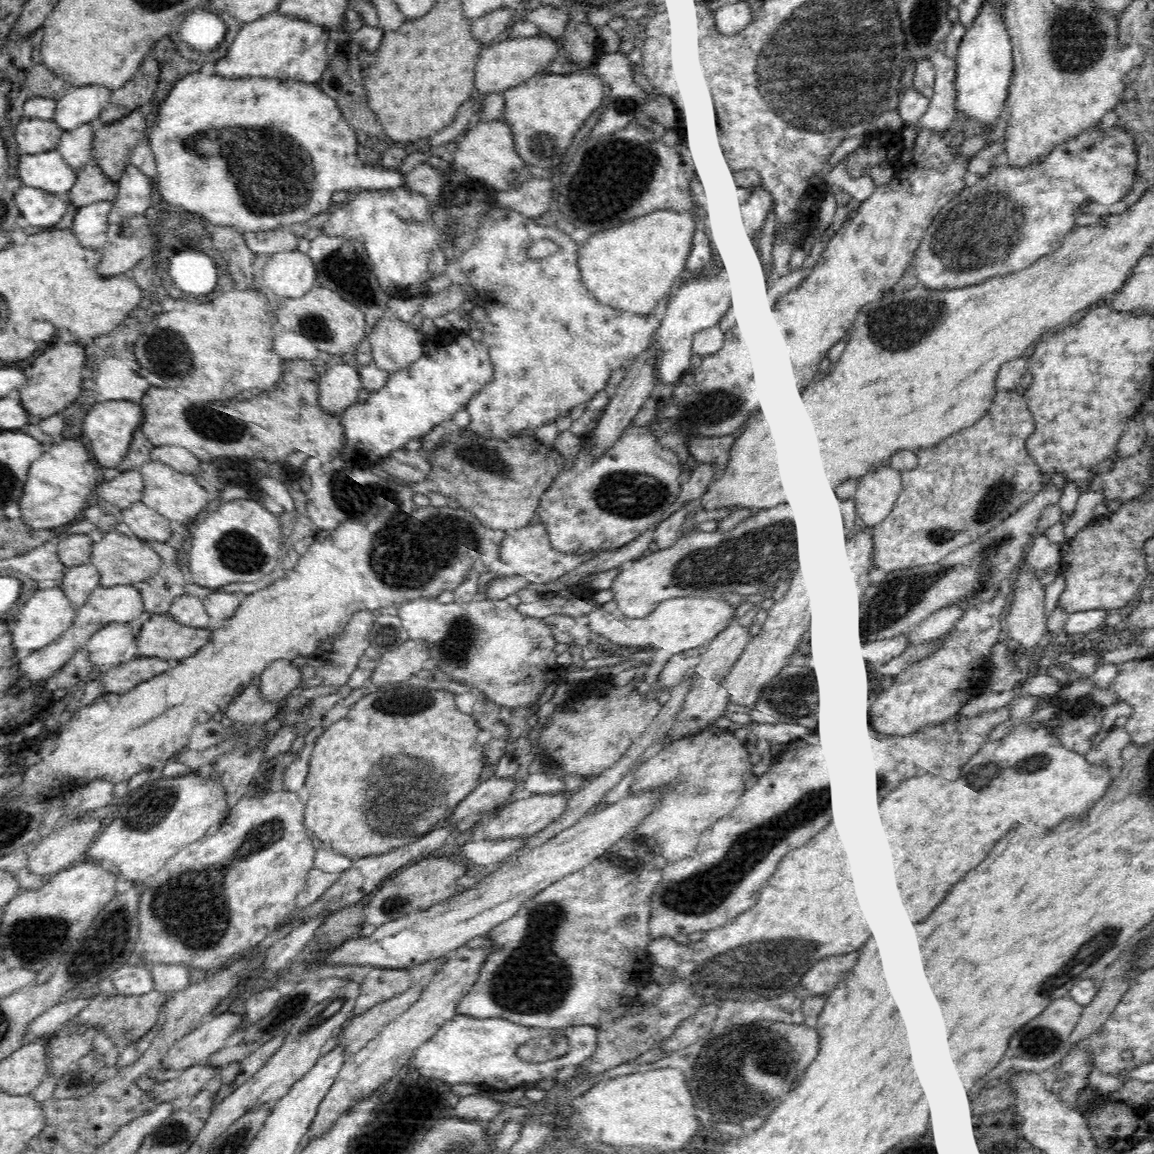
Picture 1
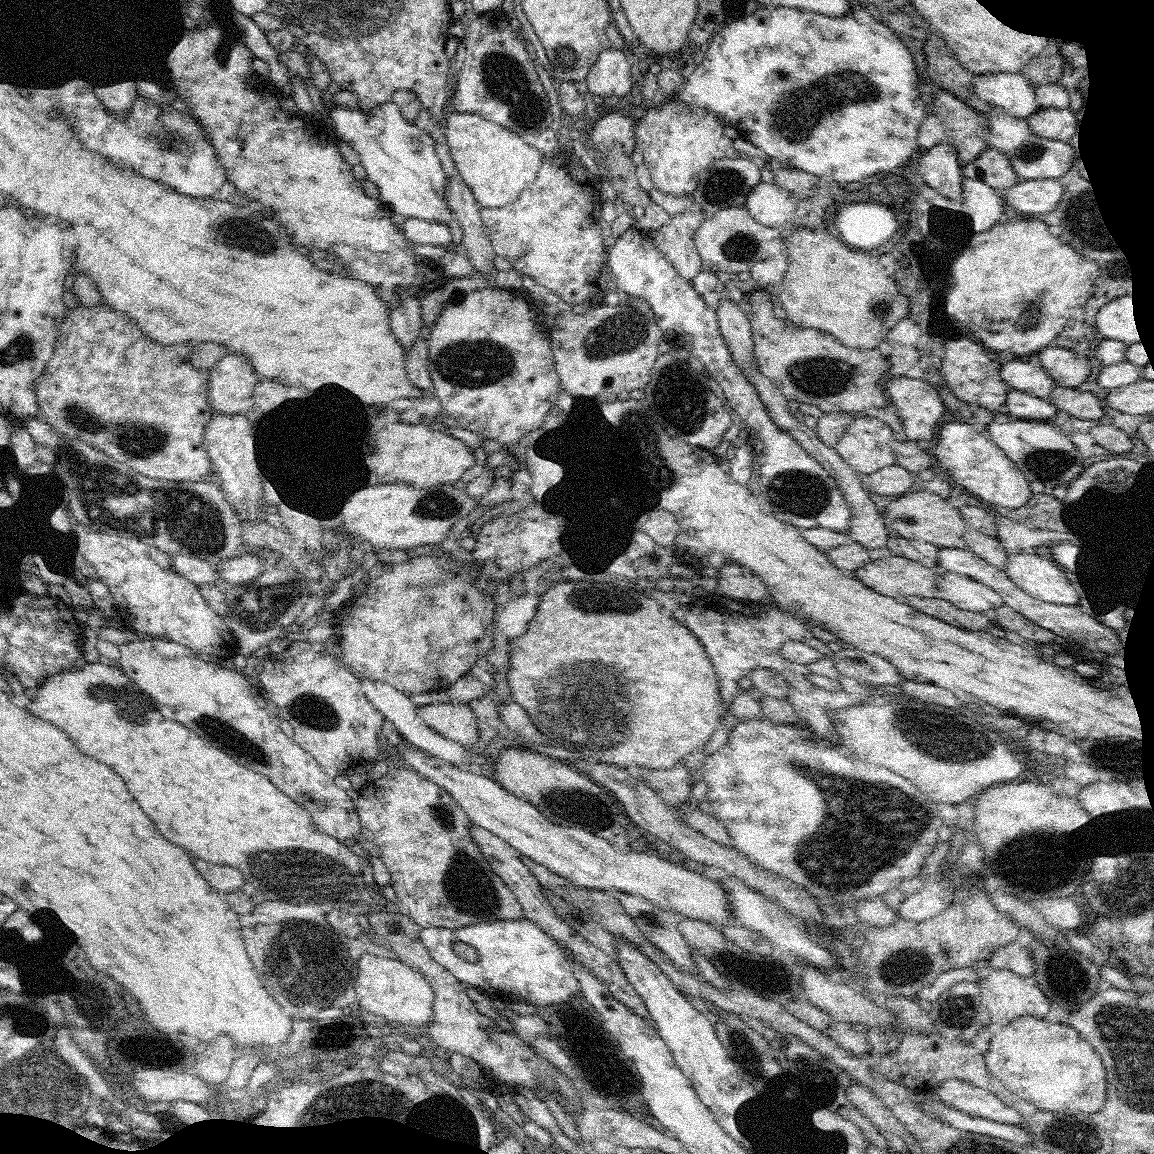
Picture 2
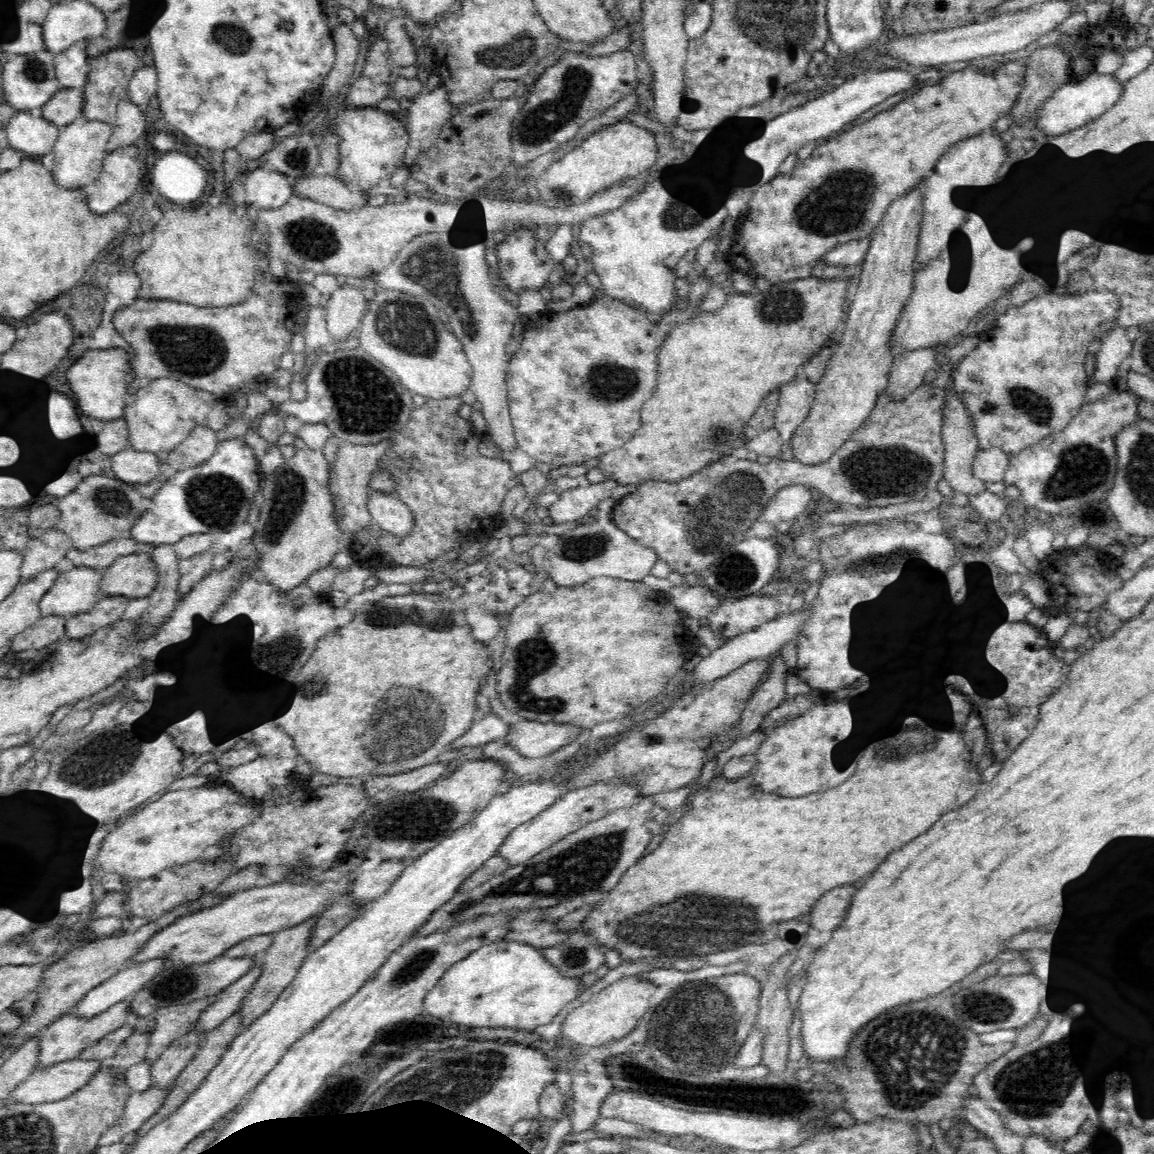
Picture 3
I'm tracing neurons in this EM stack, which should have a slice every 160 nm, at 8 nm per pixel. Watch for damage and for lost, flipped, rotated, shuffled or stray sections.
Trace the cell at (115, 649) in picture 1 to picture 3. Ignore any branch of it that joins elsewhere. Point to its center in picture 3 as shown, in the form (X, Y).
(73, 593)

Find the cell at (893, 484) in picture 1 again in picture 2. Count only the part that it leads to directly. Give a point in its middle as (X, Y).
(233, 384)

